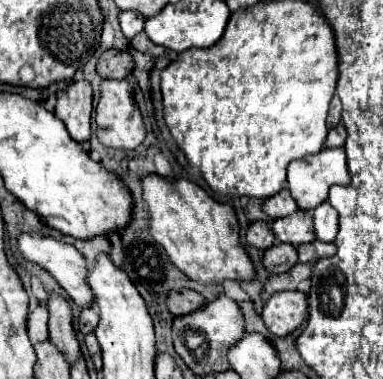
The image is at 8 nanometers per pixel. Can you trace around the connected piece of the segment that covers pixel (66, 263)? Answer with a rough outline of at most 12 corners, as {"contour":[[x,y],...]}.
{"contour":[[22,234],[20,254],[46,268],[80,308],[94,304],[86,258],[52,236]]}

